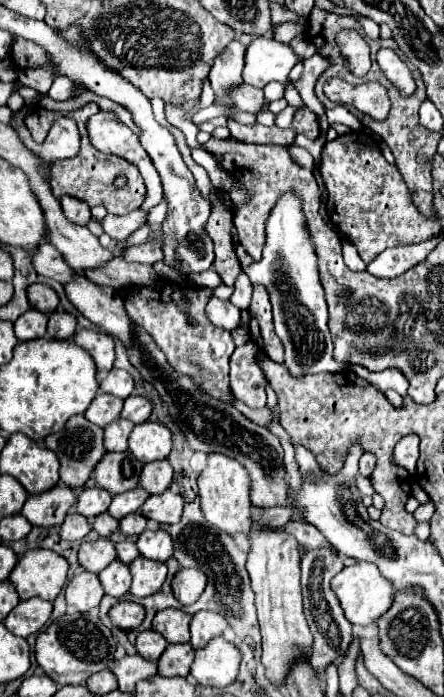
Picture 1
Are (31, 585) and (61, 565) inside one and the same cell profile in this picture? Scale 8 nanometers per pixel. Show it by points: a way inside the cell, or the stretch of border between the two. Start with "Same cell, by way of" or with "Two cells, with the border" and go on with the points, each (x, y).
Same cell, by way of (25, 582)

